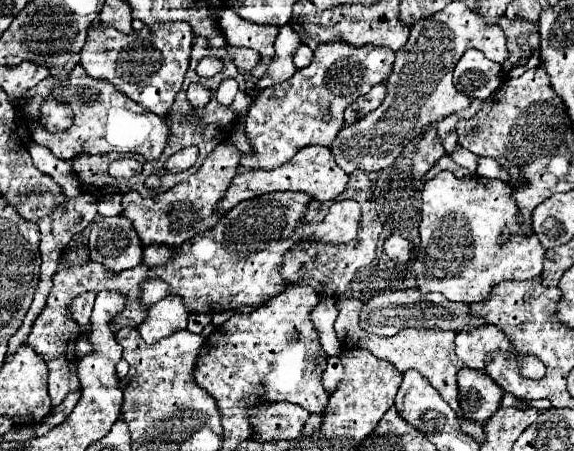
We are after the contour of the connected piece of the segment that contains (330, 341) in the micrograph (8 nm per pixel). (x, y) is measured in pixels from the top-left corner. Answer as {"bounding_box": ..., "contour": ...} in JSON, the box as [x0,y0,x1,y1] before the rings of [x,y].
{"bounding_box":[311,297,341,355],"contour":[[[319,297],[319,303],[311,311],[311,321],[315,325],[315,331],[319,335],[321,347],[327,355],[339,355],[341,343],[335,335],[333,323],[337,319],[337,305],[333,297]]]}

